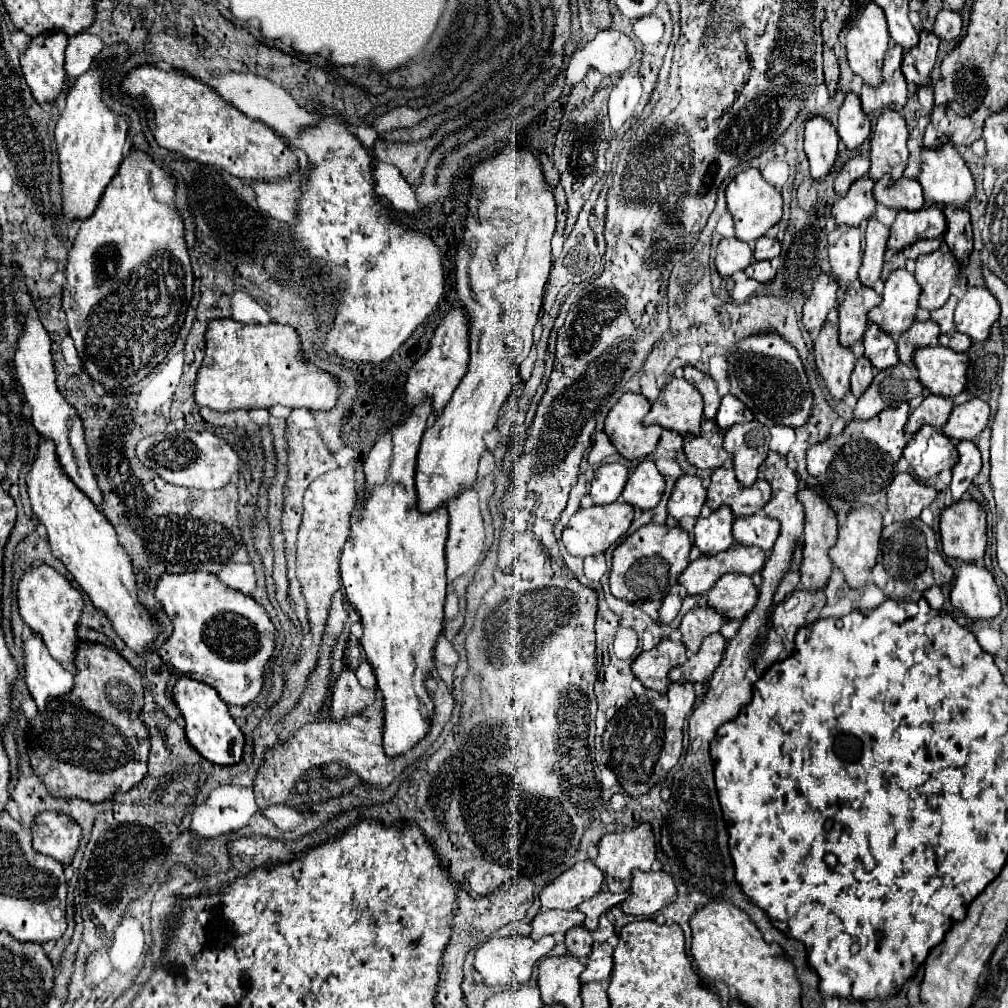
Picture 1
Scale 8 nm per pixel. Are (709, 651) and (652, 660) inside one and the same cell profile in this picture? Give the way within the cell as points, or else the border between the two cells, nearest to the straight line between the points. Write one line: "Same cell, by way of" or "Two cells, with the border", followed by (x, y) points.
Two cells, with the border (670, 682), (668, 674), (676, 666), (681, 666), (682, 664), (684, 664), (688, 656)

